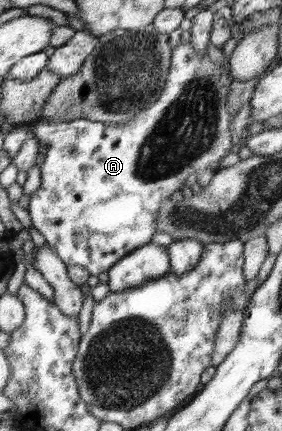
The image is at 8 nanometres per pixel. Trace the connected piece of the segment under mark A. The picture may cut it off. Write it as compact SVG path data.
M179 43L172 49L172 57L170 58L170 69L165 81L161 96L149 108L140 110L127 123L109 124L108 122L95 122L87 119L65 120L65 121L37 121L34 125L32 136L34 136L40 146L44 149L42 154L41 185L35 192L29 196L28 211L31 217L33 229L39 231L45 238L47 245L57 253L57 257L67 265L67 267L79 266L89 271L89 275L98 276L102 272L108 272L119 260L131 254L153 241L153 235L157 232L157 222L155 215L161 208L162 202L166 198L170 198L173 192L181 190L186 178L189 174L203 173L205 170L213 170L214 173L219 169L218 162L224 156L231 152L231 146L234 142L234 134L231 128L232 114L228 109L227 95L229 85L233 78L230 76L230 67L228 61L224 65L217 66L207 55L201 56L195 47L191 47L190 43Z

